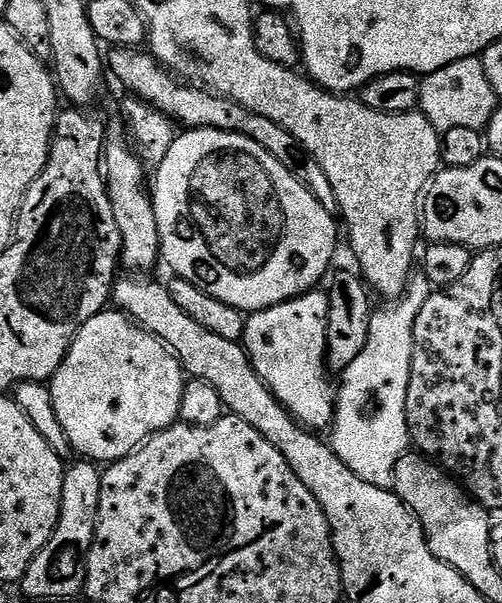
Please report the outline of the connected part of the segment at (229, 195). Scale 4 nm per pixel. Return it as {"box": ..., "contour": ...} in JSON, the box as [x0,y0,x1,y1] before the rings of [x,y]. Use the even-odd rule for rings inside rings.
{"box":[152,128,340,312],"contour":[[[190,128],[175,137],[172,148],[168,148],[168,156],[164,156],[164,160],[157,163],[156,170],[158,175],[155,178],[153,175],[152,178],[152,197],[156,228],[162,245],[160,258],[163,263],[170,265],[171,275],[188,280],[188,284],[196,284],[196,288],[208,292],[208,296],[216,296],[216,300],[224,300],[224,304],[232,304],[232,308],[253,312],[267,310],[281,302],[298,298],[301,294],[308,294],[319,285],[318,281],[322,277],[325,279],[331,273],[330,261],[333,260],[334,249],[338,246],[338,230],[340,234],[335,215],[330,214],[328,208],[324,208],[324,204],[320,204],[320,200],[316,200],[316,196],[312,196],[312,192],[308,192],[308,188],[304,188],[304,184],[300,184],[300,180],[296,180],[296,176],[292,176],[292,172],[288,172],[288,168],[284,168],[280,160],[276,160],[276,156],[264,152],[264,148],[256,144],[256,140],[227,130]]]}

